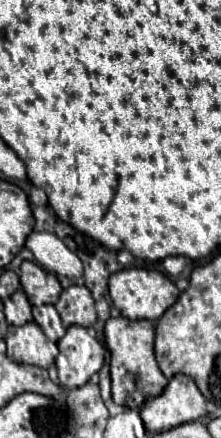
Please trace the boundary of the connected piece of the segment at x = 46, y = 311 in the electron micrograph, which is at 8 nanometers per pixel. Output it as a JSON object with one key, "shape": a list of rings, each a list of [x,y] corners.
{"shape":[[[54,305],[34,307],[34,321],[42,327],[44,335],[46,335],[50,341],[54,341],[54,343],[66,333],[66,329],[64,329],[64,325],[62,325],[62,321],[60,321],[60,315],[58,315],[58,311],[56,311]]]}

